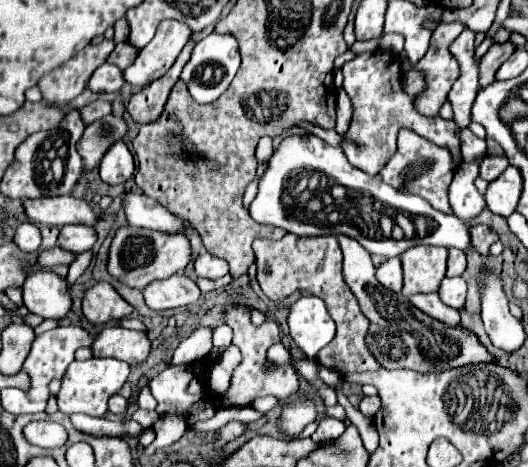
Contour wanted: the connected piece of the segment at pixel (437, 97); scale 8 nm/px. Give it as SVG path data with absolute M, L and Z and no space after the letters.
M450 22L450 24L438 24L438 28L432 34L430 50L426 56L416 64L416 70L422 70L426 74L426 90L416 96L416 108L424 116L436 116L442 102L446 100L454 80L460 74L456 58L448 52L448 46L452 40L464 30L464 24Z

